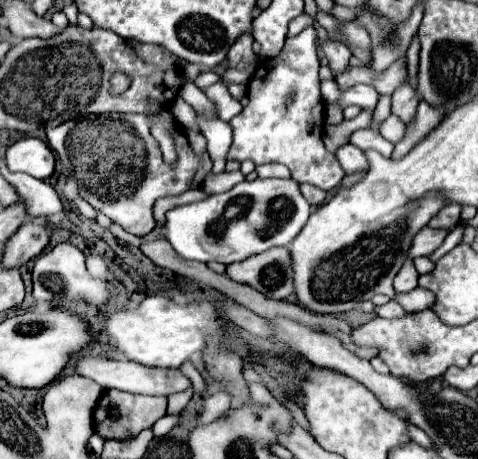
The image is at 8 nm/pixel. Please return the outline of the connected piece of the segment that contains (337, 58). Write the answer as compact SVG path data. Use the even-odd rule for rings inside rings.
M320 40L320 46L322 46L326 58L330 60L330 68L332 68L334 76L336 76L336 72L342 72L348 66L348 60L350 60L352 54L350 54L350 50L342 42Z

